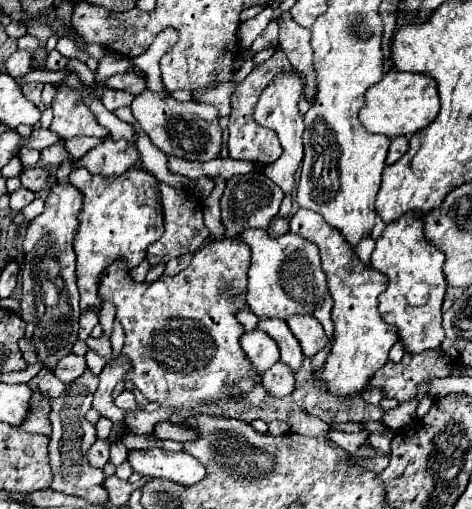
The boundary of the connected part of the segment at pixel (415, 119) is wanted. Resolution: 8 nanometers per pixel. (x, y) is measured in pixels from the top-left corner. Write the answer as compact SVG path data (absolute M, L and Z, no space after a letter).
M390 70L380 82L366 90L366 102L360 110L360 122L374 134L394 136L412 136L414 132L430 126L440 110L436 80L430 74L418 72L400 72Z

